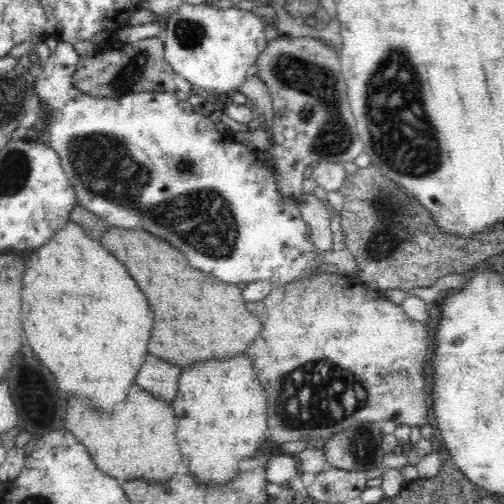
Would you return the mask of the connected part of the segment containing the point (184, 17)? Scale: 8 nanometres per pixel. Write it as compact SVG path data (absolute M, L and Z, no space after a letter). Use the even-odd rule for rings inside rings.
M183 1L174 14L166 17L163 47L165 48L166 60L170 63L175 74L180 74L186 84L200 86L204 90L211 90L218 94L231 96L239 90L243 82L254 73L259 54L267 45L264 36L264 24L261 18L257 18L251 11L233 7L227 10L212 8L206 3L190 5Z

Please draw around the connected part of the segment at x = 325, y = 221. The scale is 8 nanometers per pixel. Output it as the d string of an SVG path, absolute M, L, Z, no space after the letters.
M303 193L297 202L298 209L310 238L310 245L317 250L330 251L334 244L331 233L331 209L318 200L314 194Z

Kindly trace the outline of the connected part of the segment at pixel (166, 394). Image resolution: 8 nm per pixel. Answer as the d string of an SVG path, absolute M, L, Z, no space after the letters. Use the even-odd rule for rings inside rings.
M148 356L144 360L144 368L140 370L136 382L138 386L152 396L166 401L173 407L176 419L175 437L179 446L181 458L188 460L188 475L193 476L198 483L213 487L227 485L234 482L240 474L239 464L246 458L253 458L258 454L262 444L268 439L266 424L266 394L252 372L252 364L244 356L236 356L230 360L214 360L214 362L200 362L186 370L172 366L170 362L158 360Z

